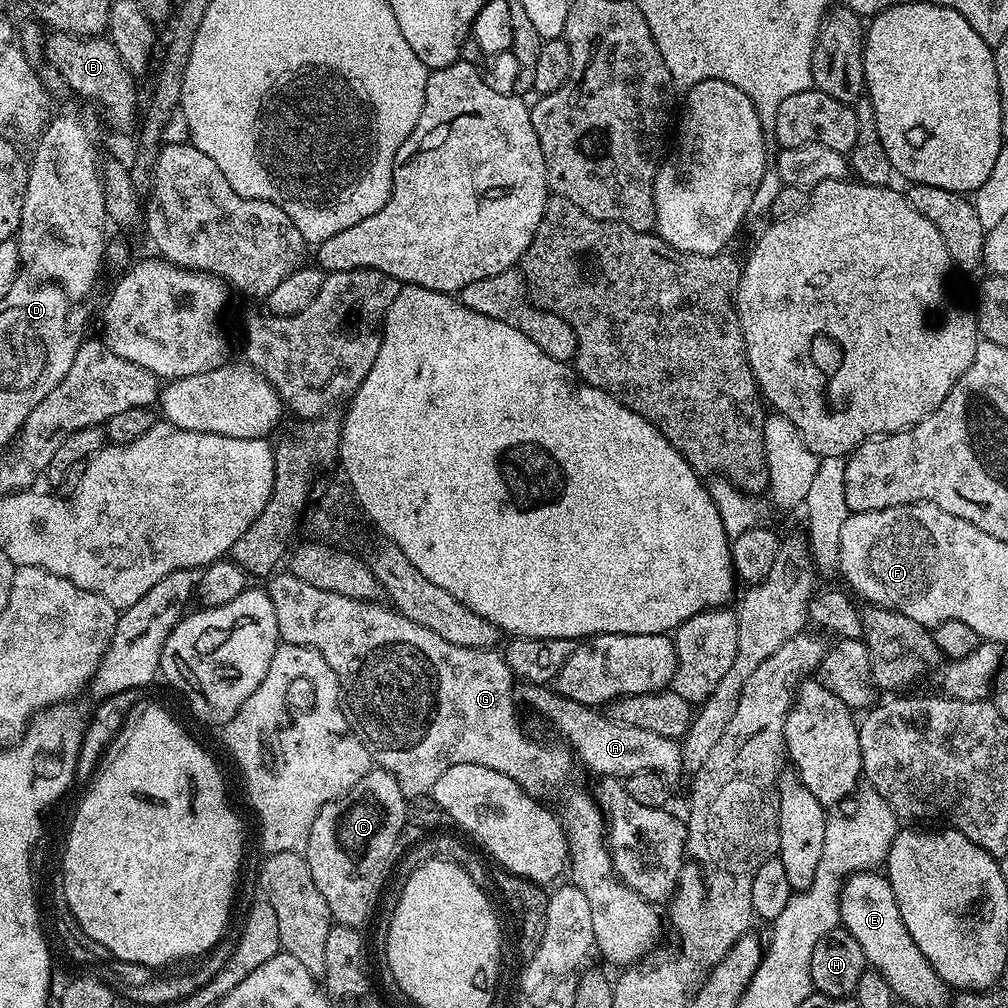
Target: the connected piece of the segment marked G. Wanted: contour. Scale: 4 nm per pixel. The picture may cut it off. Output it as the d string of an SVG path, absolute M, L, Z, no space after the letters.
M287 570L277 571L268 582L269 584L266 584L266 591L270 602L274 602L274 618L278 618L278 630L280 631L281 641L285 644L297 644L298 646L306 646L307 648L316 648L318 654L322 654L322 658L326 658L326 662L330 662L330 670L334 670L334 674L340 683L344 717L350 722L350 726L356 731L356 736L366 746L368 753L372 755L373 761L379 767L385 768L395 778L405 798L413 798L412 796L427 797L432 791L434 782L438 782L438 778L442 778L442 774L446 770L450 770L450 766L458 766L459 764L490 766L490 770L498 770L498 774L506 774L506 778L518 782L520 791L528 792L537 798L556 796L557 802L560 803L560 808L558 807L560 824L564 827L564 833L568 839L568 868L570 869L570 873L572 872L570 880L571 883L576 885L578 890L582 890L582 894L586 894L586 902L590 902L590 919L594 921L594 938L596 939L594 945L595 951L597 953L600 951L610 963L620 964L619 966L631 966L645 959L653 951L652 943L660 936L660 920L662 924L661 913L660 916L656 913L657 905L638 895L630 885L623 884L619 876L616 875L616 871L612 865L612 856L608 853L605 813L601 812L600 806L596 803L591 791L583 792L582 789L568 784L568 775L572 772L572 764L574 765L573 753L564 746L559 748L556 744L539 744L538 741L531 740L524 733L524 728L520 725L520 716L516 713L518 700L514 695L514 684L512 688L514 677L510 666L504 661L503 655L499 651L486 648L454 646L454 642L446 642L446 638L434 634L434 630L426 630L426 626L418 626L418 622L410 622L410 618L406 618L401 612L397 612L391 606L383 608L383 603L380 602L355 600L354 598L348 598L346 594L330 594L326 590L318 590L318 586L310 586L310 582L302 582L302 578L294 578L294 574Z

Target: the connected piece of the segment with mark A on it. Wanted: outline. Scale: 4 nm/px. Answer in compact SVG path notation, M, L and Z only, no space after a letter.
M521 683L518 688L518 700L521 705L529 704L536 712L541 712L562 735L565 736L567 747L574 753L575 759L580 760L592 772L597 772L597 777L614 776L627 778L634 772L657 772L664 777L665 781L673 782L685 771L684 759L680 753L680 744L658 734L650 734L650 730L638 730L638 726L626 726L619 720L613 720L607 715L599 716L595 707L579 704L573 700L566 699L551 687L542 684Z

